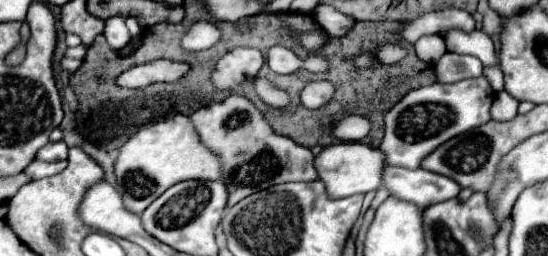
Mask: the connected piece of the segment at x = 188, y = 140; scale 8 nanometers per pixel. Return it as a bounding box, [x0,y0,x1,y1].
[115,115,219,215]

